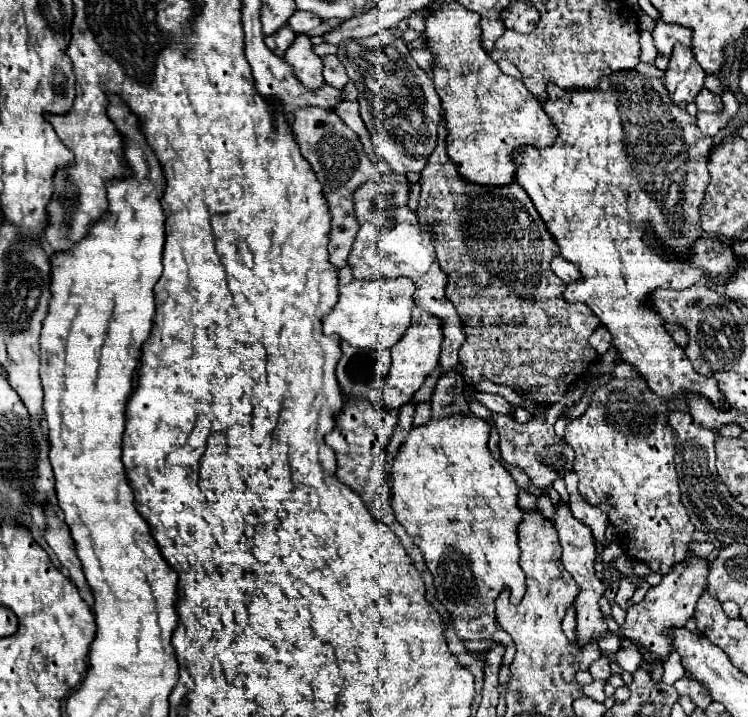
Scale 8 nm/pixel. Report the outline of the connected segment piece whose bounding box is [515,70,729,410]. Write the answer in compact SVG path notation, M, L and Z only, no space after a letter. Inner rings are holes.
M629 70L629 72L617 72L613 76L605 76L605 80L601 80L601 88L597 88L597 92L561 92L561 88L553 88L553 84L549 84L549 100L543 104L543 110L547 112L547 116L553 120L553 124L557 126L559 130L559 142L555 142L553 146L549 148L543 148L543 150L537 150L537 148L523 148L521 154L515 156L515 164L517 164L517 184L529 194L531 202L535 204L541 220L545 222L549 234L553 236L553 240L557 242L559 250L561 250L561 258L573 262L579 270L581 270L581 278L567 284L565 290L563 290L563 298L567 302L583 302L587 304L593 314L599 316L601 320L601 326L607 328L611 332L611 344L613 348L623 354L619 356L621 362L633 366L647 382L647 386L657 394L661 396L663 400L675 400L677 396L689 396L689 394L697 394L705 400L709 400L713 406L721 408L721 410L727 410L729 404L727 400L723 398L723 394L719 392L719 386L717 386L717 380L707 380L705 376L697 374L693 370L693 364L689 362L689 358L685 356L683 348L669 336L669 332L665 330L665 322L663 318L647 308L649 304L649 298L651 294L657 290L657 288L673 288L673 290L683 290L683 288L689 288L693 284L697 284L701 278L703 278L703 268L697 268L697 266L687 266L683 264L689 256L689 246L693 242L697 242L701 236L703 236L703 230L701 230L701 224L699 224L699 206L703 202L703 196L705 196L705 188L709 184L709 172L707 172L707 156L709 156L709 150L713 146L713 138L701 134L699 126L697 126L697 118L689 116L685 108L677 108L671 100L669 100L669 94L665 92L665 86L659 78L651 78L651 76L645 76L641 72L635 72L635 70ZM645 230L653 232L653 236L663 244L663 252L657 252L657 250L651 250L643 240L645 240Z

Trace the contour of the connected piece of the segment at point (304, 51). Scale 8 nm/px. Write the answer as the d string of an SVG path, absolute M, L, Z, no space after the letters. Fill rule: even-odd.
M297 34L293 46L285 54L285 62L293 68L295 78L307 88L307 90L317 90L325 84L325 78L321 74L321 58L313 54L309 36Z

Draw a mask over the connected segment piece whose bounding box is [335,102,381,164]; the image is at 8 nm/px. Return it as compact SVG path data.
M339 102L339 106L335 108L335 112L359 136L359 140L361 140L367 156L377 164L381 160L381 156L377 156L377 152L373 148L373 140L369 136L369 130L365 128L365 124L363 124L363 120L359 116L359 104L357 102Z

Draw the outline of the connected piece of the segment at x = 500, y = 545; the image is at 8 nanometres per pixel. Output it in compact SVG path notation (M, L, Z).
M469 414L469 416L449 416L449 418L441 418L441 420L433 420L431 418L425 426L413 428L409 432L407 442L401 446L399 454L395 456L393 470L391 470L391 476L393 476L393 486L391 486L393 502L391 502L391 506L395 510L395 518L407 530L407 534L413 538L413 542L417 544L417 548L423 552L425 564L427 564L429 572L435 578L435 598L451 614L451 626L457 632L457 636L459 638L465 638L465 640L485 640L485 638L489 638L497 630L497 622L495 622L495 600L497 600L497 596L503 590L509 590L511 604L519 604L521 598L523 598L523 592L525 592L525 574L523 574L523 570L519 566L519 554L521 554L521 550L519 550L519 544L517 544L517 526L523 520L523 510L517 504L519 488L517 488L513 476L503 468L503 464L497 462L491 456L491 452L487 448L489 430L491 430L491 426L485 420L475 418L473 414Z

